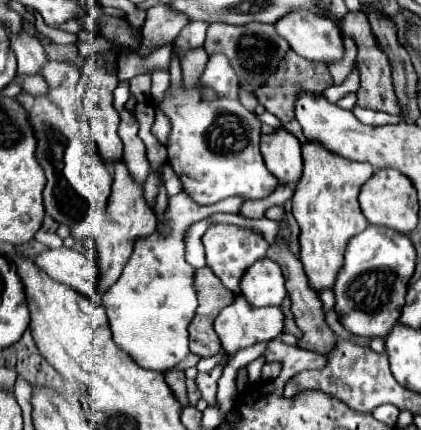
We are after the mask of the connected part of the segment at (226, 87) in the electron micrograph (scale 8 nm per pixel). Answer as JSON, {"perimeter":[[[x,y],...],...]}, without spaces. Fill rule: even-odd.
{"perimeter":[[[223,54],[209,56],[193,88],[185,88],[183,82],[179,88],[167,88],[159,110],[171,120],[167,160],[179,176],[183,190],[197,204],[209,206],[237,194],[245,198],[265,198],[275,190],[277,178],[265,168],[259,152],[261,120],[241,104],[239,78]],[[207,88],[215,92],[215,100],[203,100],[203,90]]]}

